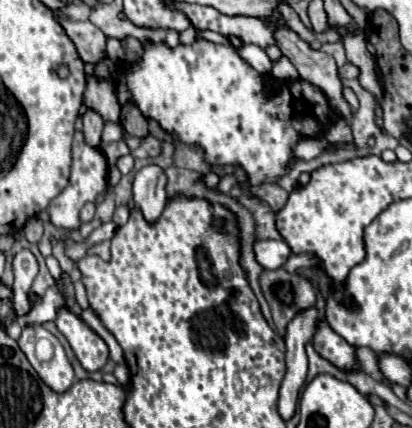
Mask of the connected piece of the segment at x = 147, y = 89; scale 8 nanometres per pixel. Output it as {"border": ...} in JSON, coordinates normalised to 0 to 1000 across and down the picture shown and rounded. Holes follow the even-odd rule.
{"border":[[[476,93],[476,98],[461,103],[461,107],[442,107],[442,103],[437,103],[437,107],[427,107],[427,112],[408,112],[403,103],[379,103],[379,107],[350,117],[350,131],[345,131],[340,150],[320,154],[320,234],[335,243],[335,252],[345,257],[345,266],[350,266],[354,276],[374,276],[374,280],[388,285],[388,294],[393,294],[398,304],[427,308],[432,322],[437,322],[447,336],[485,336],[485,341],[495,346],[500,374],[505,374],[510,383],[519,383],[519,388],[549,388],[549,383],[558,383],[558,388],[587,388],[587,393],[602,402],[602,416],[607,416],[612,430],[670,425],[670,421],[694,402],[694,388],[699,388],[699,379],[704,379],[709,346],[718,341],[718,332],[723,332],[733,318],[767,318],[767,313],[777,308],[777,299],[782,299],[777,285],[791,280],[791,271],[801,266],[801,248],[796,248],[786,220],[782,220],[762,196],[748,196],[743,187],[723,187],[723,192],[709,196],[704,210],[718,220],[709,248],[699,248],[699,238],[689,238],[684,215],[680,215],[680,220],[665,220],[665,224],[650,224],[650,220],[646,220],[646,206],[641,206],[641,178],[626,173],[612,154],[602,154],[602,150],[578,131],[578,121],[573,121],[568,112],[558,112],[558,107],[534,107],[534,103],[515,103],[515,98],[500,98],[500,93]],[[743,238],[757,238],[757,243],[762,243],[762,257],[748,257]]]}

